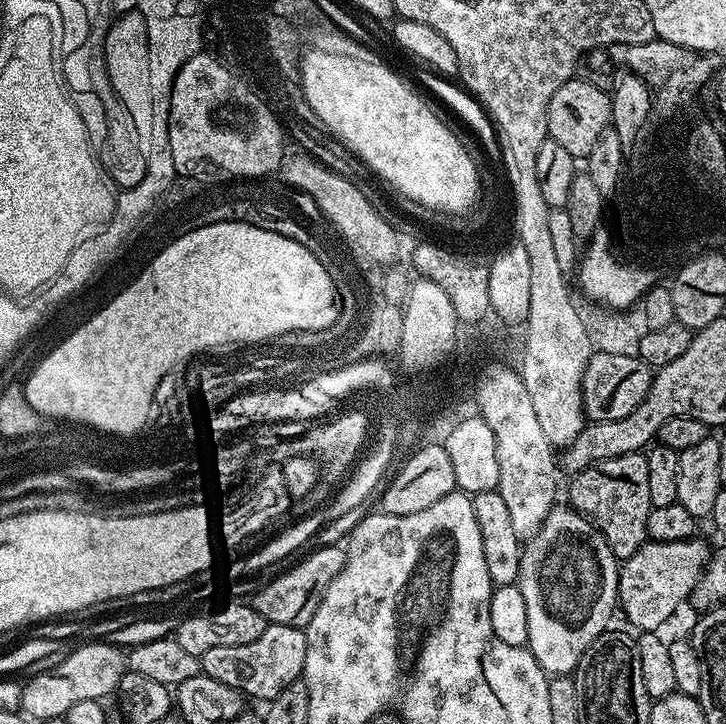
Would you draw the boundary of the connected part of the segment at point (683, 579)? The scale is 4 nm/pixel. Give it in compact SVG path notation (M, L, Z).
M700 538L678 542L645 542L633 556L627 557L618 568L618 608L639 631L652 634L683 604L689 603L692 591L708 565L710 549Z

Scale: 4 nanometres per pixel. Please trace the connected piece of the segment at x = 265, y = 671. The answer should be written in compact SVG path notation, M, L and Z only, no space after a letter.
M269 624L266 630L262 630L259 638L254 642L246 642L246 646L214 646L214 650L207 652L202 658L202 668L205 673L214 674L218 682L226 682L226 686L234 686L245 697L263 702L271 702L286 686L290 686L295 680L301 679L304 674L306 662L306 634L303 628L294 626L278 626Z

